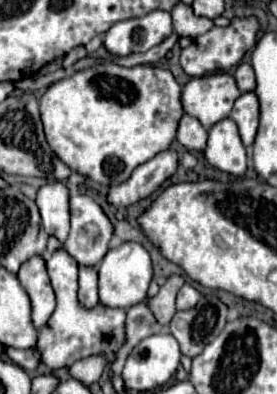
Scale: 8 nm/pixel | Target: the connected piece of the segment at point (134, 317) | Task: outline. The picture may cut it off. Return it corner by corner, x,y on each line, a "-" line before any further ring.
139,303
131,309
127,309
127,319
125,319
125,345
121,347
121,357
116,357
110,366
112,372
120,375
125,361
131,353
131,349
145,337
155,335
161,331
161,325
155,321
151,315
149,307
145,303

